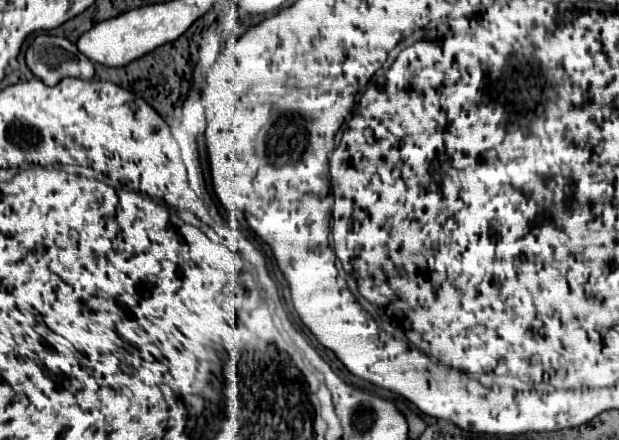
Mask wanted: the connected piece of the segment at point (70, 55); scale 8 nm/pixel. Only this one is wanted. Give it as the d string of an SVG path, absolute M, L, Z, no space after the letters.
M44 33L36 35L30 41L24 59L34 77L48 87L56 85L64 77L76 77L84 81L94 77L94 65L90 59L78 53L78 47L66 37Z

